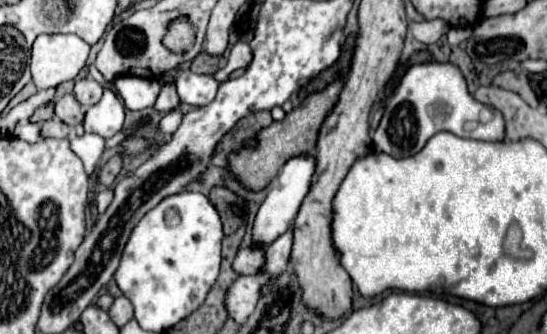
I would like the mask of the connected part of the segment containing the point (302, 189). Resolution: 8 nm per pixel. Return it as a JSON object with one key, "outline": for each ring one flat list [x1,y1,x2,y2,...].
{"outline":[[297,156,297,158,291,158,289,162,285,162,285,166,279,170,279,176,277,180,273,182,267,198,263,200,263,204,259,206,257,210,257,216,255,216,255,222,251,226,251,240,257,248,267,248,269,244,273,244,281,234,285,234,295,216,297,216,297,210,303,202,303,198,307,196,309,192,309,182,311,182,311,174,315,172,315,158,311,156]]}

